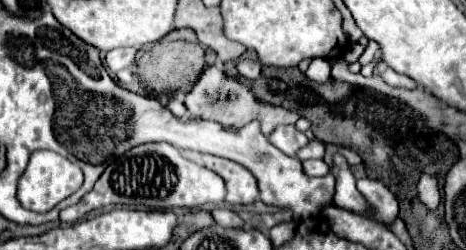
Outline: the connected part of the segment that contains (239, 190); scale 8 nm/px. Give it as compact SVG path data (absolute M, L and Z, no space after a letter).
M194 153L194 159L200 165L222 175L222 179L226 181L226 189L228 189L228 195L226 195L228 203L250 205L258 199L256 177L244 165L224 159L224 157L214 157L208 153Z

